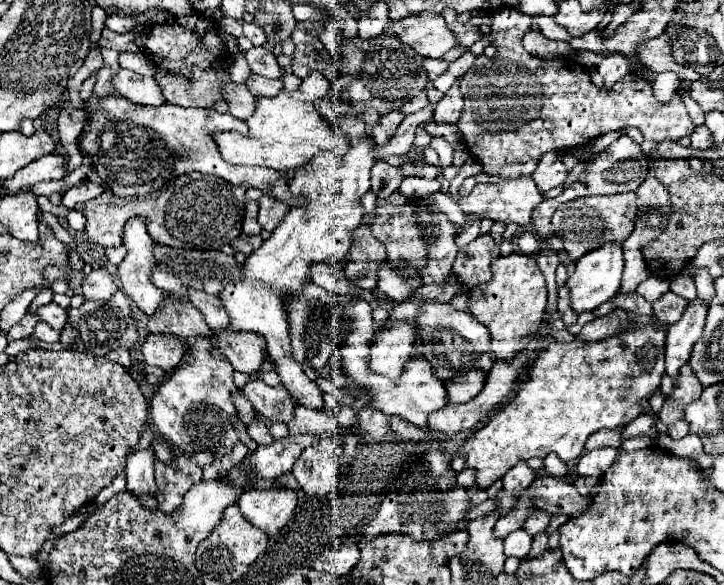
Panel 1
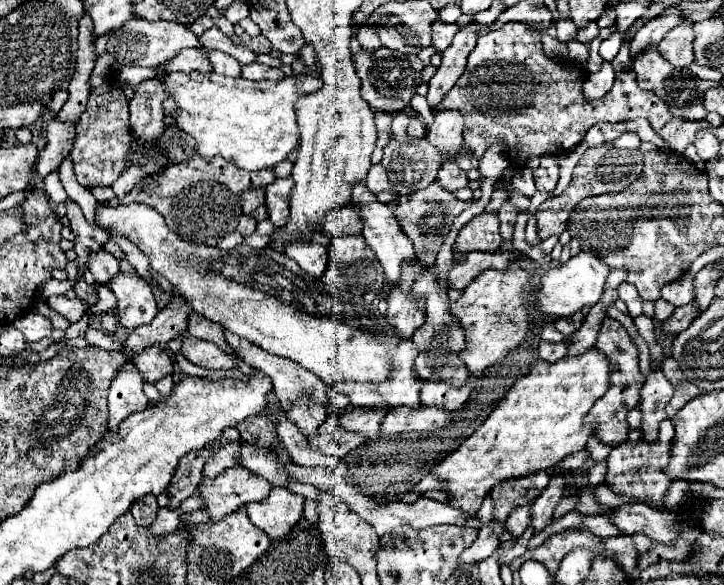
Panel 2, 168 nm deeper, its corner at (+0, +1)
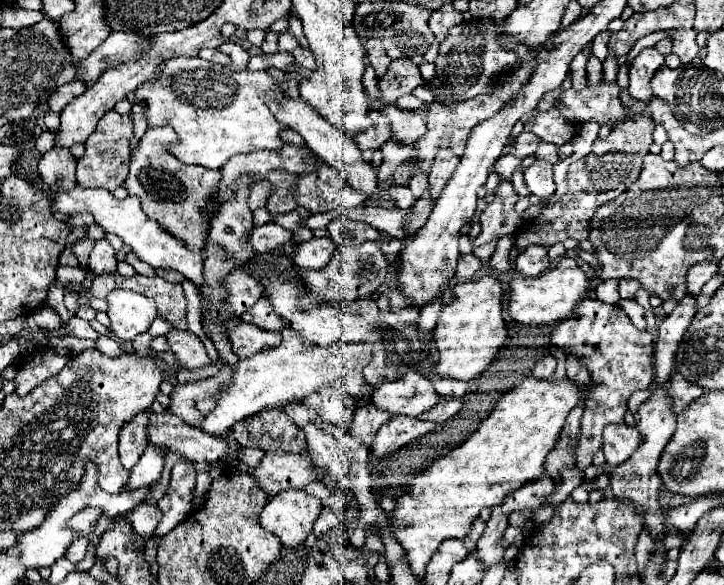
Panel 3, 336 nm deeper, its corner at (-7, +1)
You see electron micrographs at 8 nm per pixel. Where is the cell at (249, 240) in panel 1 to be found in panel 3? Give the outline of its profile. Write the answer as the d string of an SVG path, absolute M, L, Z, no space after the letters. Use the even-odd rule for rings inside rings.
M267 179L253 183L253 191L251 191L251 197L249 197L251 209L263 207L263 205L267 203L267 199L269 199L271 193L273 193L273 185L271 185Z

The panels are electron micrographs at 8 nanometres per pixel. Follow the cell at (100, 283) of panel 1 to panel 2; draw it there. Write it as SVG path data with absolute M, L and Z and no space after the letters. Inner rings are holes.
M100 249L98 253L92 255L88 269L92 271L94 279L102 285L110 285L110 279L118 273L118 259L112 257L110 253L106 253L104 249Z

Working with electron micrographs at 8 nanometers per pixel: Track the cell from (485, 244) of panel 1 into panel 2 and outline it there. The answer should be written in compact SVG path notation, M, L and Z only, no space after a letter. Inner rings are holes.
M482 213L462 227L454 243L454 249L462 253L468 253L468 251L494 253L500 249L500 243L502 243L502 237L500 237L500 223L496 213Z

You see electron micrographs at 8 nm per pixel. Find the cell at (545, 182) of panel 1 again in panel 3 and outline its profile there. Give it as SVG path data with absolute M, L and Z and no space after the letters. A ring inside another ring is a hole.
M535 161L531 167L525 171L525 185L531 195L539 199L547 199L555 193L555 183L553 183L553 165L547 161Z

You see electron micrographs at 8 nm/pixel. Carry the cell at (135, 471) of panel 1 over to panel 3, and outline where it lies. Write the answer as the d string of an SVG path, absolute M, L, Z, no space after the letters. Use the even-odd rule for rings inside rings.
M139 503L129 515L129 521L131 521L133 529L143 539L149 539L153 535L159 519L161 519L161 509L157 505L147 505L147 503Z

